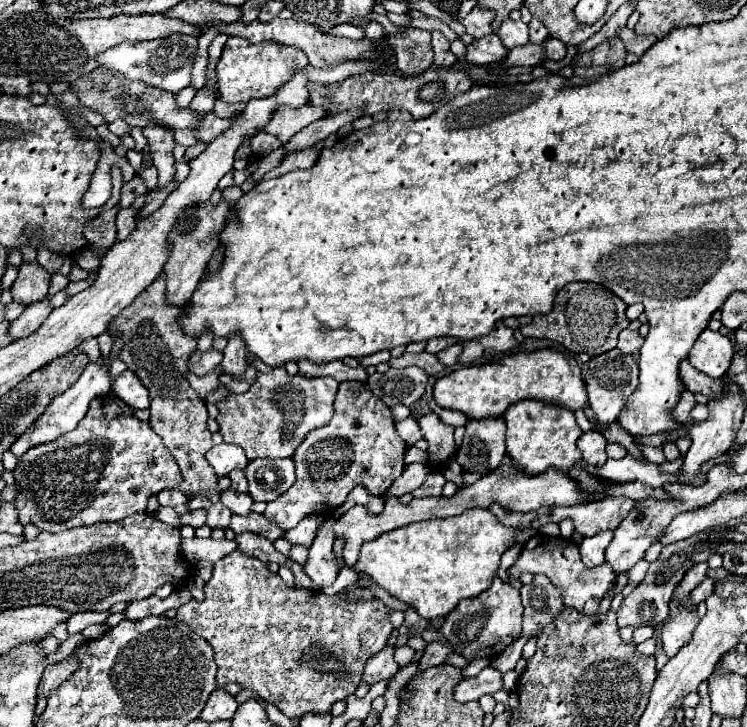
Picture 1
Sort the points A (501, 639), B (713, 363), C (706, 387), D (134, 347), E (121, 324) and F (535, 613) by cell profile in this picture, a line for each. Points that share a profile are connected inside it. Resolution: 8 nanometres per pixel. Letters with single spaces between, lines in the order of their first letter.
A
B
C
D E
F

